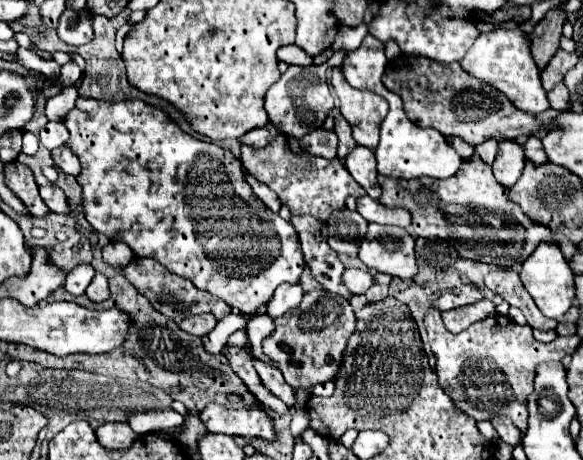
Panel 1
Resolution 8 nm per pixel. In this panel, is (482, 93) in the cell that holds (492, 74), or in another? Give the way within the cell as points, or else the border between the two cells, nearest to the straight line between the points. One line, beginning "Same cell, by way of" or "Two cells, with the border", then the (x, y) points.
Two cells, with the border (458, 62), (465, 72), (502, 92), (520, 111), (536, 115)

